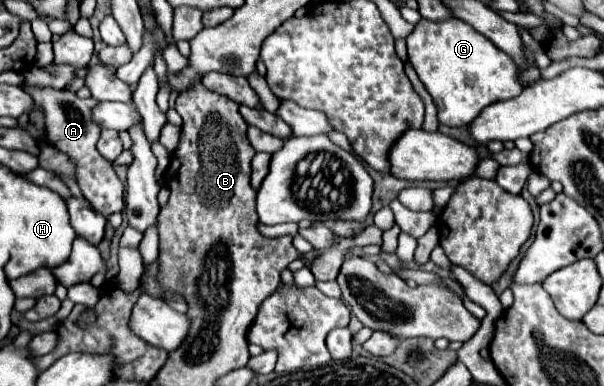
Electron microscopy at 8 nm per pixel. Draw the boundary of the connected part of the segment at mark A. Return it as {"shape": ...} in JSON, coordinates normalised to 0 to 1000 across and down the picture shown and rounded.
{"shape":[[[43,223],[36,228],[53,249],[56,280],[73,290],[73,342],[76,342],[76,368],[89,378],[93,389],[106,394],[119,420],[123,420],[123,456],[126,472],[139,503],[142,518],[156,534],[156,544],[169,549],[175,565],[185,549],[202,549],[209,534],[209,487],[202,466],[192,456],[185,425],[166,404],[159,389],[159,368],[166,358],[169,332],[152,311],[152,280],[159,280],[166,264],[159,254],[129,254],[126,238],[103,228],[70,228],[70,223]]]}

